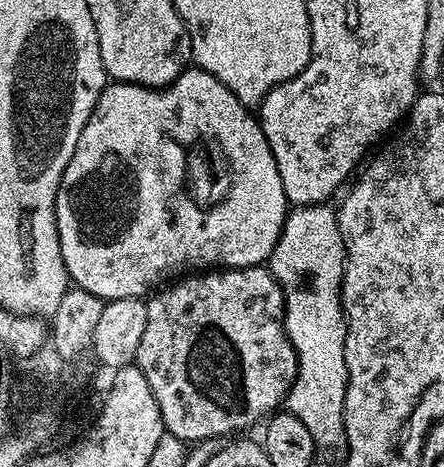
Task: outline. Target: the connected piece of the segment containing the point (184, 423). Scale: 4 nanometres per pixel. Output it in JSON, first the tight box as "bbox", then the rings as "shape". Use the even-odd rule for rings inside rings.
{"bbox":[135,265,297,443],"shape":[[[249,265],[245,269],[222,268],[220,271],[205,271],[200,275],[189,275],[154,292],[147,301],[147,327],[143,330],[143,340],[139,343],[135,363],[143,371],[151,387],[151,395],[155,395],[155,403],[159,405],[159,415],[165,424],[165,431],[171,436],[177,436],[186,443],[196,443],[212,437],[225,439],[230,435],[240,434],[237,433],[240,429],[249,429],[257,420],[260,422],[268,418],[284,402],[297,378],[297,352],[291,347],[289,336],[285,333],[285,294],[281,284],[273,278],[268,268]]]}

